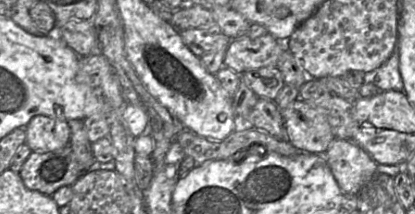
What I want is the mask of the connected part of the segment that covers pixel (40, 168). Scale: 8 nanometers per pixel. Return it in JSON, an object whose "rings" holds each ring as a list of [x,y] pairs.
{"rings":[[[67,146],[64,149],[48,153],[31,153],[23,164],[19,175],[25,187],[44,195],[52,196],[63,186],[72,186],[82,175],[81,166],[77,162],[72,149]]]}

